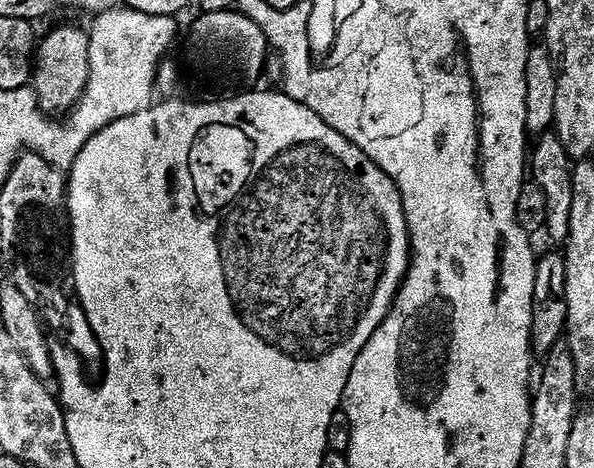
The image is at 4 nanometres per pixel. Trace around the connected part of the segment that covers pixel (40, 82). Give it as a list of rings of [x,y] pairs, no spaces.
[[[62,25],[46,38],[41,38],[36,49],[36,60],[32,70],[32,88],[38,96],[38,106],[48,115],[66,115],[86,90],[90,60],[90,34],[85,28]]]

